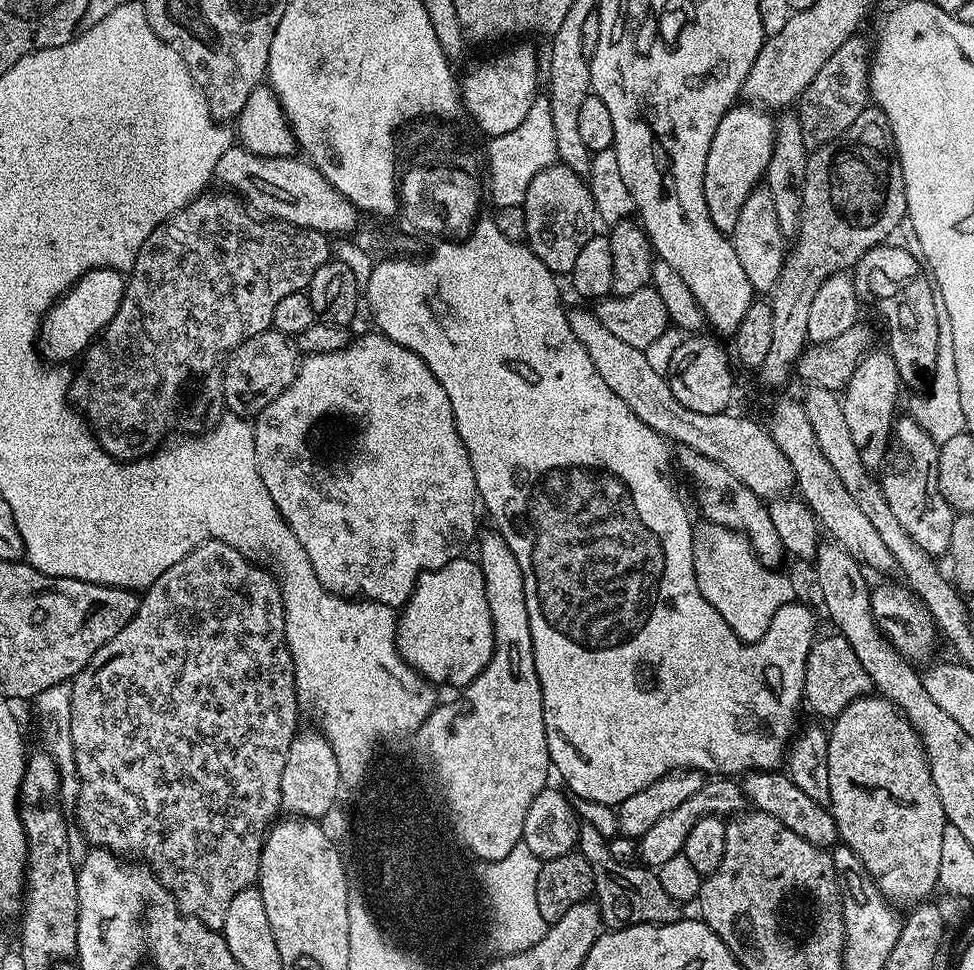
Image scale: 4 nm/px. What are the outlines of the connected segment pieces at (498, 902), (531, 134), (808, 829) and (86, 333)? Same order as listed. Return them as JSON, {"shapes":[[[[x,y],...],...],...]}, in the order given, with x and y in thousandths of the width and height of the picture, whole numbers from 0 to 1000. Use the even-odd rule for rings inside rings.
{"shapes":[[[[535,868],[528,872],[528,876],[524,876],[524,880],[520,880],[520,885],[500,888],[492,896],[498,905],[497,912],[501,914],[505,932],[508,932],[508,966],[517,981],[523,977],[535,981],[559,965],[561,951],[552,938],[550,926],[550,906],[555,890],[556,888]]],[[[551,98],[546,104],[544,113],[528,134],[524,134],[514,140],[506,140],[501,147],[501,181],[499,177],[499,198],[506,206],[509,214],[515,212],[535,212],[540,204],[540,196],[544,196],[544,188],[548,188],[548,179],[552,179],[559,173],[572,168],[571,147],[569,146],[569,122],[565,118],[565,105],[562,98]]],[[[792,793],[775,794],[765,797],[760,809],[764,815],[765,824],[777,836],[799,843],[809,856],[814,856],[815,860],[832,867],[834,871],[852,874],[859,869],[861,858],[853,836],[847,830],[832,823],[830,819],[824,818],[818,808],[808,800],[808,797]]],[[[98,276],[83,285],[81,291],[74,294],[45,325],[40,345],[44,366],[48,370],[50,367],[53,373],[77,372],[117,328],[127,306],[128,292],[128,281],[117,276]]]]}

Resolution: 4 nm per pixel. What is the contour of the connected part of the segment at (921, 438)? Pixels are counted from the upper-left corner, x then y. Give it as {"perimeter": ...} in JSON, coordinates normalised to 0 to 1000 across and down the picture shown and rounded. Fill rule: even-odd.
{"perimeter":[[[934,427],[925,428],[916,439],[916,457],[912,459],[912,469],[906,479],[908,492],[901,495],[926,546],[958,575],[972,574],[975,549],[983,533],[971,513],[967,513],[967,505],[963,505],[964,467],[963,459],[943,439],[939,431]]]}

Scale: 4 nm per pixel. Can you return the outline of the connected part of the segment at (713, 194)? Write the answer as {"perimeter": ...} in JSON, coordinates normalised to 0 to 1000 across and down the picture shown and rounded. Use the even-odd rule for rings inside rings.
{"perimeter":[[[767,105],[748,111],[741,126],[737,126],[725,159],[723,199],[733,233],[737,233],[739,239],[749,241],[754,237],[762,208],[766,208],[766,204],[785,185],[791,159],[795,155],[796,137],[794,121],[785,112]]]}

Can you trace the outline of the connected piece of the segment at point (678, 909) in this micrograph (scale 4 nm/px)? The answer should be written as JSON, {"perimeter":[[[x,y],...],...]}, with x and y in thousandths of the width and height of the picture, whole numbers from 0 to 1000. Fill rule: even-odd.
{"perimeter":[[[597,848],[591,869],[595,881],[602,885],[602,889],[606,889],[612,910],[610,927],[616,935],[616,947],[621,958],[646,957],[656,953],[692,953],[699,947],[700,934],[688,926],[684,918],[680,918],[677,902],[664,893],[631,888],[624,875],[625,867],[610,851]]]}

